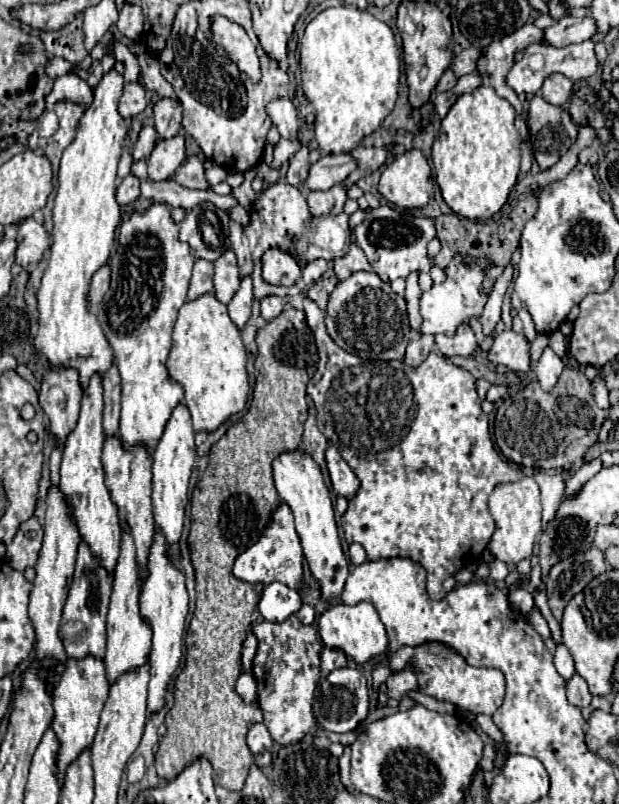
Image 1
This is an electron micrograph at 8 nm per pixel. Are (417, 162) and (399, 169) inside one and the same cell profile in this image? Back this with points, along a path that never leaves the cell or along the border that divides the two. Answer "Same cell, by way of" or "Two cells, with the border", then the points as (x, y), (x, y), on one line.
Same cell, by way of (400, 176)

